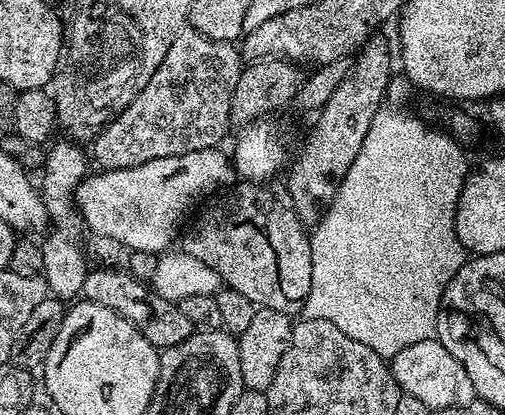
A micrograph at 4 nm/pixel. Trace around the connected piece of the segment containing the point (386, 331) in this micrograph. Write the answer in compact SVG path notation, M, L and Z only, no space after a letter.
M390 104L380 108L377 116L373 116L373 124L369 124L369 133L365 135L365 140L361 144L361 152L357 152L357 160L353 160L349 172L345 172L345 180L341 180L341 188L337 192L333 204L309 234L311 255L313 256L313 280L309 288L309 296L301 311L302 317L329 320L333 324L337 324L337 328L341 328L341 332L345 332L345 336L373 348L373 352L377 352L382 358L388 360L394 358L397 352L409 348L409 344L417 344L421 340L436 337L435 325L439 315L441 296L445 292L449 280L453 280L453 276L457 276L457 272L469 257L467 251L463 249L461 240L457 240L455 231L457 200L461 196L461 188L469 173L467 154L463 151L466 149L450 134L442 129L439 130L426 126L417 115L410 114L407 110L398 110L397 107L390 106Z

